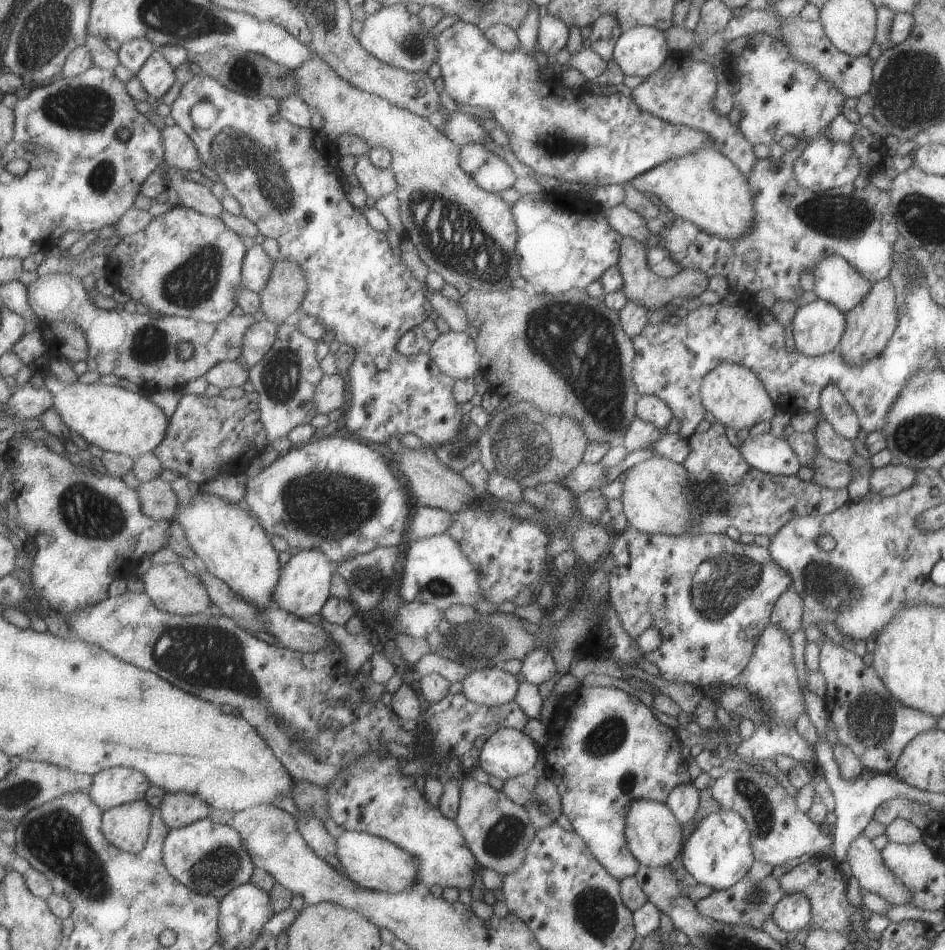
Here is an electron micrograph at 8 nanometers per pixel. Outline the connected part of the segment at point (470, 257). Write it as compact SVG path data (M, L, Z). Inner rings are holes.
M316 53L312 54L310 61L304 65L298 66L295 70L296 78L298 79L298 94L310 107L313 107L315 112L318 112L323 118L323 131L328 138L335 141L342 134L349 133L360 136L365 142L368 142L371 148L379 145L383 148L388 148L393 155L393 162L391 169L396 174L399 188L397 197L399 200L399 211L401 212L401 221L403 222L404 232L401 234L401 239L407 237L413 239L417 250L425 264L429 266L431 271L437 271L446 278L446 282L457 289L461 295L472 290L482 290L485 292L495 292L496 290L504 290L507 287L513 286L514 282L521 283L520 262L518 257L518 224L513 212L513 207L509 206L500 193L492 193L485 190L476 179L472 177L460 165L460 154L462 153L462 146L453 142L445 132L433 126L427 117L416 115L414 112L402 109L400 106L394 105L392 102L381 98L379 95L374 95L369 91L353 86L348 80L345 80L324 58L319 58Z

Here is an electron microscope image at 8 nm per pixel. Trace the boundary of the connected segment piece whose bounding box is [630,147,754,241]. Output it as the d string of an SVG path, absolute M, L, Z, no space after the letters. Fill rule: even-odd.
M709 147L672 158L632 178L631 186L643 194L657 196L676 217L692 222L707 234L737 241L752 226L754 200L746 176L721 152Z

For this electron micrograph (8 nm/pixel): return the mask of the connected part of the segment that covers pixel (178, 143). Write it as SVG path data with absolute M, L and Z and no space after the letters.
M175 124L164 126L162 131L166 146L165 162L186 172L198 171L206 165L196 142L193 142L184 128Z

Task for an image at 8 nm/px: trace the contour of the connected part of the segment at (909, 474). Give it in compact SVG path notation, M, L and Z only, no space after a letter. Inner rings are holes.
M888 465L873 469L868 480L870 491L888 497L905 490L915 478L915 471L905 465Z

